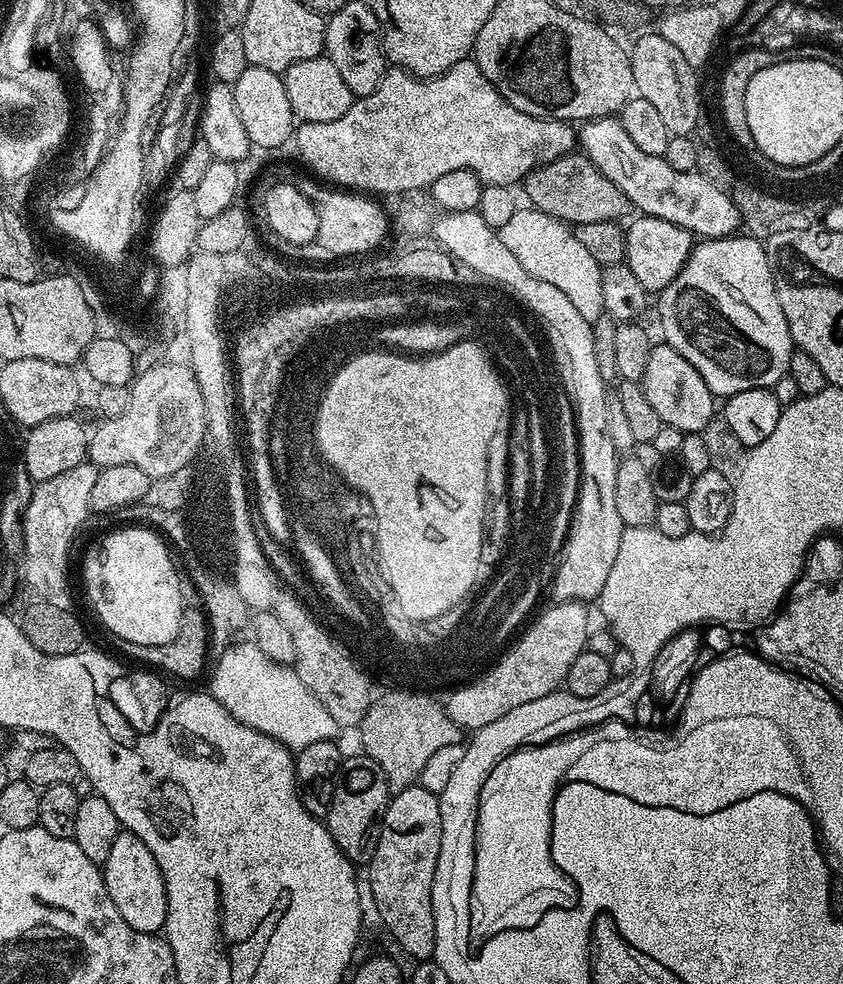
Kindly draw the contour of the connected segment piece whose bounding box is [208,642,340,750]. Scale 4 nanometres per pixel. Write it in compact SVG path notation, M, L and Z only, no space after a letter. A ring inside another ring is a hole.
M255 642L240 643L232 643L214 660L216 666L208 690L224 709L244 725L274 737L290 750L299 750L313 742L338 736L339 724L326 706L310 694L293 667L274 662L262 654L262 650L258 650Z

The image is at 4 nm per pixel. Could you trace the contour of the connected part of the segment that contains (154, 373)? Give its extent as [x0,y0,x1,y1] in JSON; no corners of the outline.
[87,363,208,478]

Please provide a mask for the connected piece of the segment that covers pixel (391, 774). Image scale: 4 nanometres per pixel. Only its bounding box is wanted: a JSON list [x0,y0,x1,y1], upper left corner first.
[358,690,462,792]

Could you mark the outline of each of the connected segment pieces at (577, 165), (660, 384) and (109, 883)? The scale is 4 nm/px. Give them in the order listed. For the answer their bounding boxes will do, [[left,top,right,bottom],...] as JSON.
[[523,154,630,226],[642,342,718,434],[102,831,166,933]]

